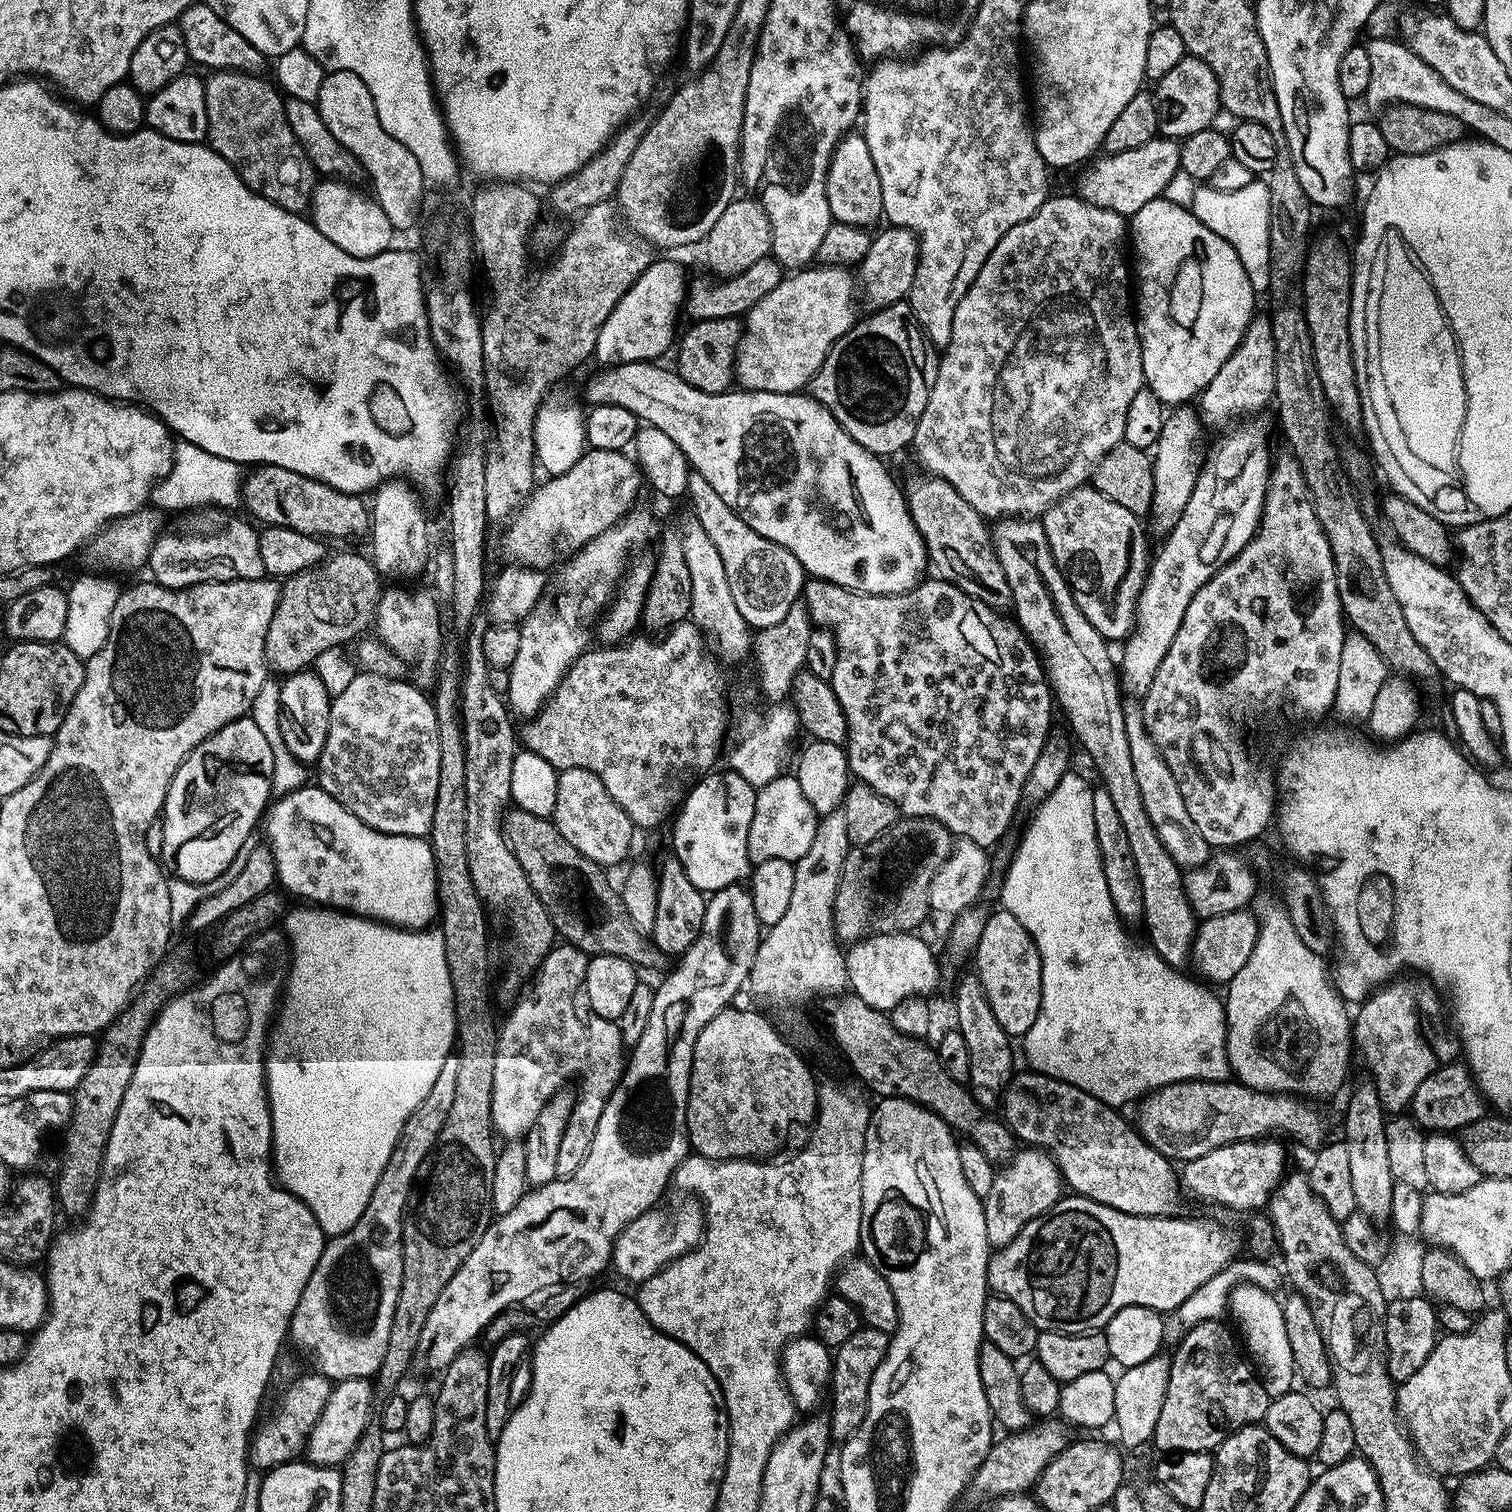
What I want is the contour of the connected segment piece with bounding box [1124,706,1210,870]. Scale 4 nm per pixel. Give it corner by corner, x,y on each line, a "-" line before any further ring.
1125,707
1124,721
1138,790
1142,793
1142,803
1146,805
1146,815
1154,825
1154,830
1158,830
1158,838
1162,838
1162,846
1170,850
1170,858
1174,858
1174,862
1180,865
1181,869
1201,868
1210,859
1208,843
1206,838
1202,838
1202,834
1198,834
1198,826
1194,826
1190,813
1186,811
1186,802
1182,802
1182,790
1178,790
1178,782
1174,782
1174,774
1170,774
1170,766
1166,766
1158,746
1146,730
1143,711
1139,707

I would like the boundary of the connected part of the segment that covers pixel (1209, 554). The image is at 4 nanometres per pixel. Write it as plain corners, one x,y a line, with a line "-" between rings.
1260,418
1241,419
1221,435
1225,436
1217,442
1216,449
1199,469
1190,502
1186,502
1182,510
1182,518
1178,518
1175,526
1163,537
1160,553
1151,557
1148,577
1136,603
1136,625
1127,640
1123,641
1124,653
1118,656
1118,675
1125,697
1142,698
1150,690
1150,682
1154,682
1154,674
1158,674
1158,666
1162,666
1162,658
1166,658
1166,650
1170,650
1170,642
1174,642
1174,634
1178,634
1178,626
1182,626
1182,618
1186,618
1186,608
1190,606
1194,594
1198,594
1198,590
1202,590
1202,586
1206,586
1206,582
1210,582
1222,566
1242,554
1244,547
1256,536
1274,459
1272,444
1268,441
1268,424
1256,419

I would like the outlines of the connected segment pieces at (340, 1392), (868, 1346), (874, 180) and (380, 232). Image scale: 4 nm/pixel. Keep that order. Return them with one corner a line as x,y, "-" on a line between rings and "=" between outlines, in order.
350,1378
341,1380
335,1385
326,1402
326,1410
310,1430
310,1438
306,1449
306,1460
318,1467
335,1468
343,1465
354,1446
362,1438
362,1434
370,1427
371,1418
374,1416
374,1384
371,1379
=
861,1326
852,1337
842,1342
840,1348
835,1349
830,1381
830,1436
833,1441
843,1442
850,1439
858,1430
858,1426
862,1426
868,1409
870,1382
874,1378
874,1370
878,1370
878,1366
884,1361
889,1339
887,1332
=
849,134
837,144
828,167
826,198
830,202
830,214
837,224
868,228
876,219
879,221
883,217
882,186
863,135
=
324,178
317,183
316,192
312,195
310,219
316,229
334,246
346,250
346,254
354,254
358,258
377,256
393,247
394,231
390,220
383,213
382,206
366,191
359,192
351,183
335,178

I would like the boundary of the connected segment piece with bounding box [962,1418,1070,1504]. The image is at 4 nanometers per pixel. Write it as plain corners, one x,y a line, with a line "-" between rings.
1048,1418
1021,1432
1009,1433
1001,1441
999,1439
989,1450
982,1466
973,1474
964,1490
963,1501
980,1504
986,1499
989,1501
1029,1491
1046,1465
1068,1447
1070,1435
1067,1430
1067,1425
1061,1419

